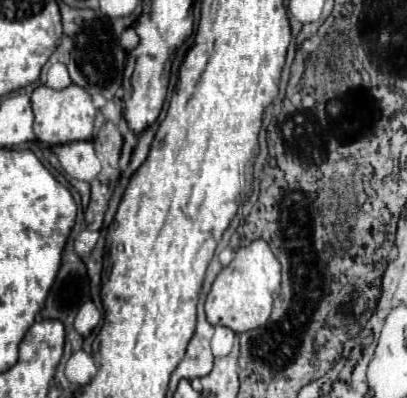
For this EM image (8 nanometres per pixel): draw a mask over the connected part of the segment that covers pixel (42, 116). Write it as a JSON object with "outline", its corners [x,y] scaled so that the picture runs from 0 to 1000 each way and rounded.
{"outline":[[[179,209],[150,229],[96,214],[76,239],[76,259],[81,259],[81,284],[86,284],[81,329],[101,359],[135,369],[135,364],[160,364],[170,354],[229,349],[229,304],[233,304],[238,274],[219,244],[219,234],[209,224],[199,224],[194,214]]]}

